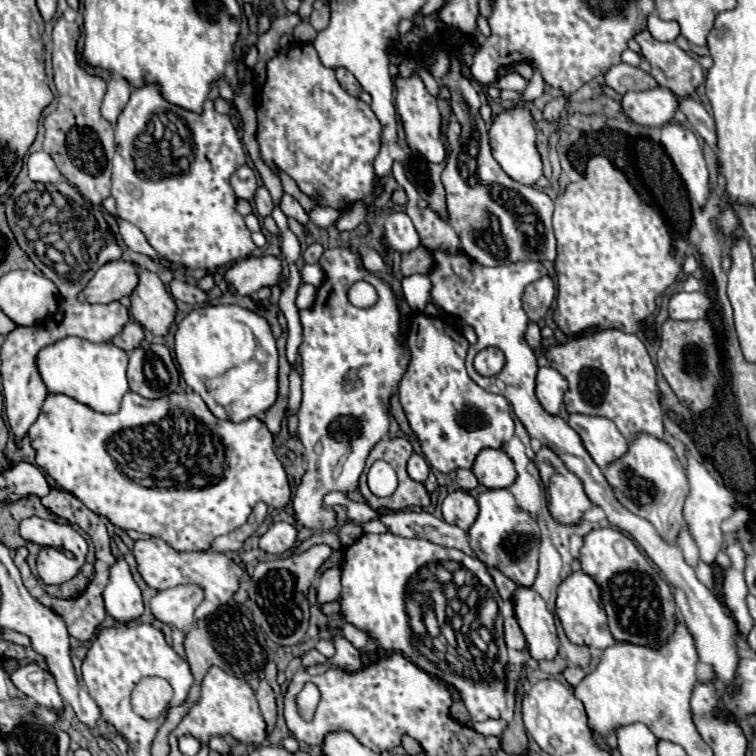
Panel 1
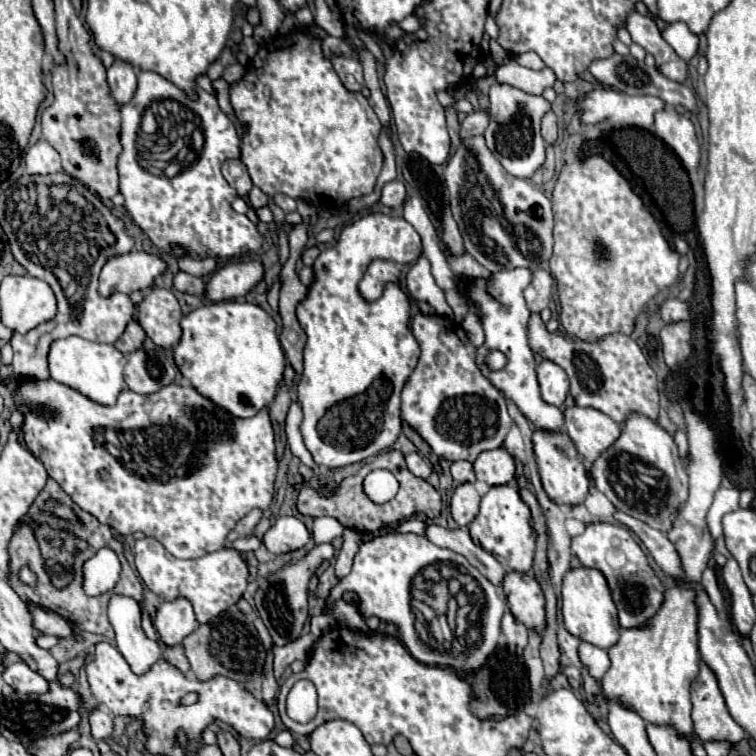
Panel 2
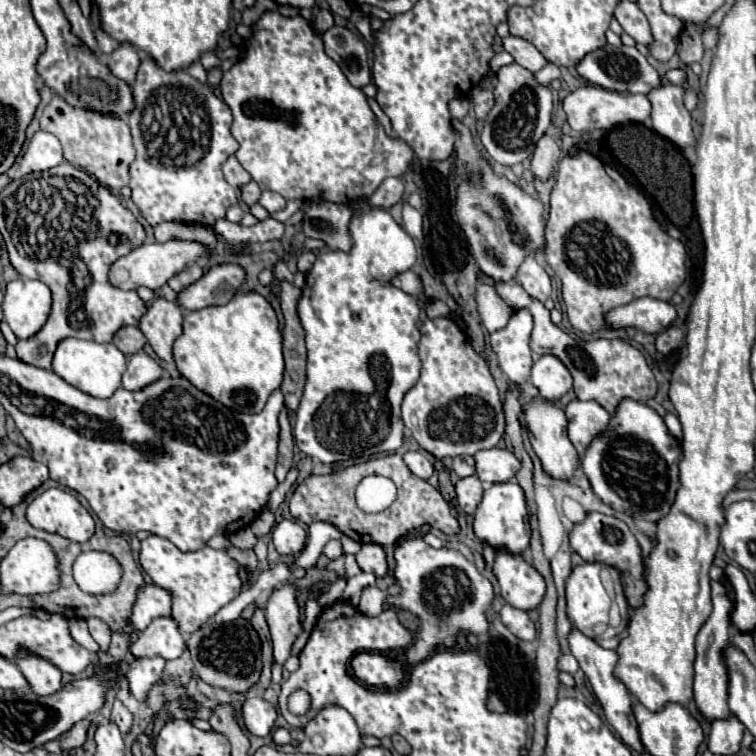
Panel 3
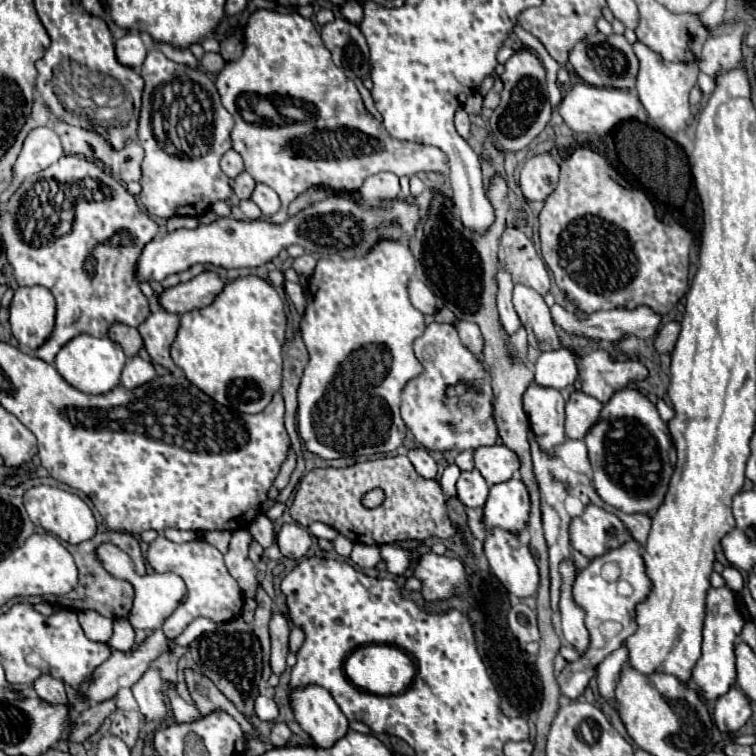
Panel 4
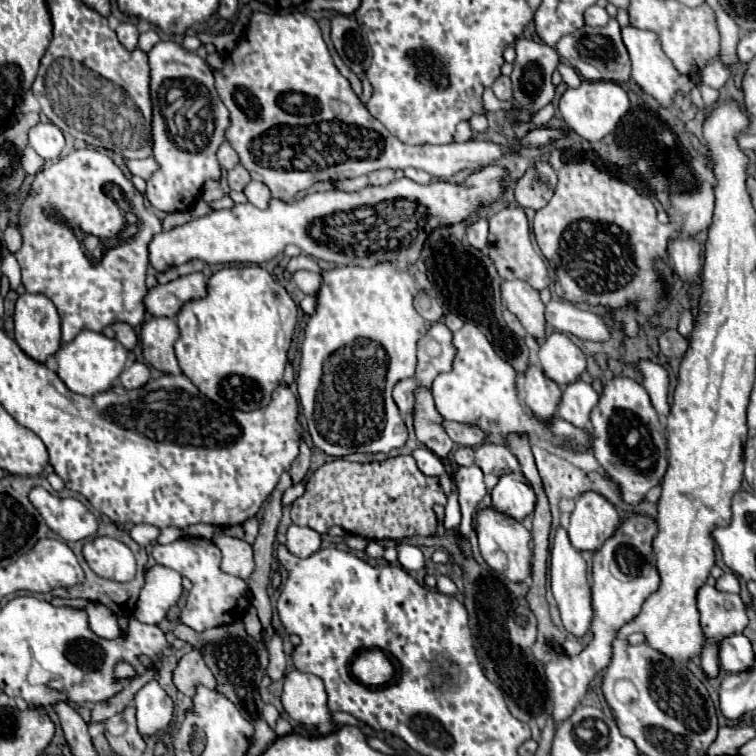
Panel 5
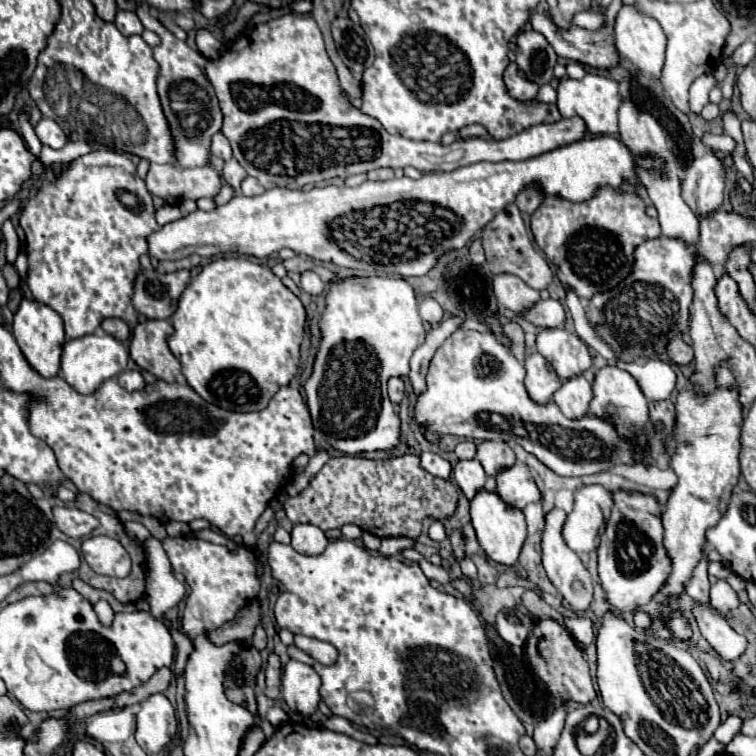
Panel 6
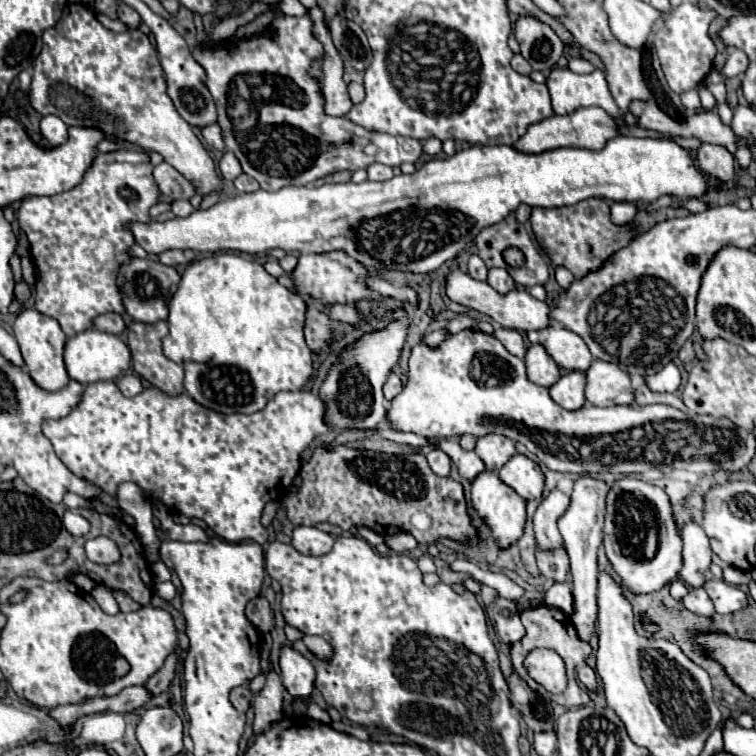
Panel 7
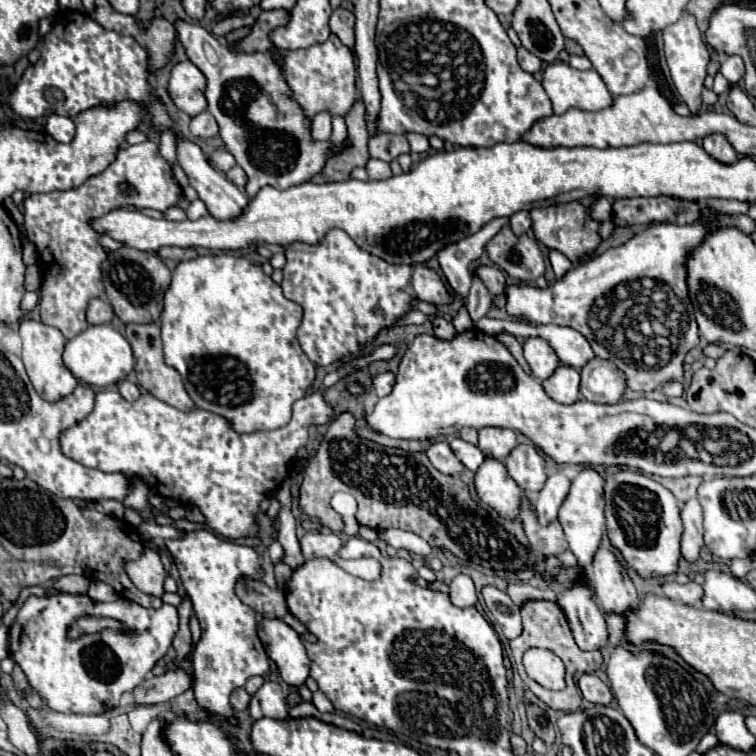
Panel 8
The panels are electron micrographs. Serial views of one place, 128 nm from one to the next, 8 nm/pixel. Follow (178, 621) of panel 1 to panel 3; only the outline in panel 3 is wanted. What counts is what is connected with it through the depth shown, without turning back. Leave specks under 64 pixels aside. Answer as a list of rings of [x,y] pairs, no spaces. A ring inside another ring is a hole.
[[[160,616],[152,620],[152,624],[142,632],[142,640],[134,644],[134,652],[138,652],[138,656],[160,654],[164,660],[180,658],[184,648],[184,636],[172,616]]]

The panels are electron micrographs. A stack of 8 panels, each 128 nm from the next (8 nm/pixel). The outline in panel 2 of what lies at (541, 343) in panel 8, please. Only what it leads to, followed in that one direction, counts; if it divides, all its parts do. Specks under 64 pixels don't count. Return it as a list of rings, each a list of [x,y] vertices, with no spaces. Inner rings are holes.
[[[536,430],[532,436],[538,472],[542,478],[542,486],[548,494],[548,498],[560,506],[578,506],[584,502],[584,498],[590,492],[590,480],[586,476],[586,468],[582,464],[582,458],[578,456],[572,440],[566,432],[544,432]]]

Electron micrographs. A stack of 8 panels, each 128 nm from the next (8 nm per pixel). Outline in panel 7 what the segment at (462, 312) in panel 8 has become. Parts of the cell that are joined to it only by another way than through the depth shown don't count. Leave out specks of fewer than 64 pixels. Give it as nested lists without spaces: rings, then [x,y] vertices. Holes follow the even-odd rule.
[[[460,270],[450,272],[448,282],[446,282],[446,296],[458,304],[470,306],[482,314],[488,314],[492,320],[496,320],[498,324],[502,324],[504,328],[514,328],[514,330],[542,330],[546,326],[552,324],[550,318],[550,306],[546,302],[540,302],[536,298],[532,298],[524,288],[522,290],[514,290],[508,292],[506,296],[494,292],[486,282],[476,282],[472,280],[468,274],[462,274]]]

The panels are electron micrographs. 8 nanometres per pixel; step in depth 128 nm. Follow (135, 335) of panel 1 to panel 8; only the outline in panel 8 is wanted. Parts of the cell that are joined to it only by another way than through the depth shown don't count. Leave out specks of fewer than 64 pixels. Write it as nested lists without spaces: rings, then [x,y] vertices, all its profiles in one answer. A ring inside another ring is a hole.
[[[92,300],[88,306],[88,324],[110,324],[114,318],[114,310],[106,300]]]

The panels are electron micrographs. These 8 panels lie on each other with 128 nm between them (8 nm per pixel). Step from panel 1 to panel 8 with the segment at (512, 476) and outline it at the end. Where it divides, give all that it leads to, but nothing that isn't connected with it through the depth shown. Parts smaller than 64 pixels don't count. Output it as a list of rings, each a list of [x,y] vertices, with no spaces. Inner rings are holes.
[[[482,428],[478,430],[478,448],[486,458],[504,460],[516,446],[516,434],[506,428]]]

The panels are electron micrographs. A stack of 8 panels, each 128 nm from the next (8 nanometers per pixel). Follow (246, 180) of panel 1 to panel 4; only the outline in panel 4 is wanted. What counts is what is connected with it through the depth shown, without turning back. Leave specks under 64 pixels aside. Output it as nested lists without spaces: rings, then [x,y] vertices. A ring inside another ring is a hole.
[[[228,150],[228,152],[222,156],[220,166],[222,166],[224,174],[226,174],[228,178],[232,178],[232,180],[244,170],[244,162],[242,162],[242,158],[238,156],[236,150]]]

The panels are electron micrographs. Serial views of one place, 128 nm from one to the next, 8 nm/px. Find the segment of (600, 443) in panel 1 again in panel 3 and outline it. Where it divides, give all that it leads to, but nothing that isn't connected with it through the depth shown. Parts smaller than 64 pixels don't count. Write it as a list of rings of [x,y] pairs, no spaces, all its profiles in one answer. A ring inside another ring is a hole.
[[[572,400],[564,408],[568,418],[568,436],[582,456],[590,442],[600,436],[610,422],[610,414],[598,402],[580,402]]]

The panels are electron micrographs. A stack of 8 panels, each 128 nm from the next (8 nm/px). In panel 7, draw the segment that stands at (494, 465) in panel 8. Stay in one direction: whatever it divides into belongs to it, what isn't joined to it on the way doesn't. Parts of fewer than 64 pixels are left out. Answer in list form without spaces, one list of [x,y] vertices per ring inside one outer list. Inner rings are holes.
[[[482,472],[482,476],[478,476],[478,480],[472,482],[470,498],[472,498],[474,510],[490,528],[498,548],[508,548],[520,540],[520,536],[524,534],[524,524],[526,524],[526,502],[510,486],[502,484],[496,474]]]

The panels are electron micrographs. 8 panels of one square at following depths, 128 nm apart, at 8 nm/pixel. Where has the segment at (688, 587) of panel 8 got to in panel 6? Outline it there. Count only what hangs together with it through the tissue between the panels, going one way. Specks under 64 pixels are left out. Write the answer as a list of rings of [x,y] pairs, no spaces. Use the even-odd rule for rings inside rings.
[[[696,606],[694,610],[694,618],[700,626],[702,636],[708,640],[708,644],[718,652],[718,656],[726,662],[736,662],[748,646],[748,640],[742,634],[736,634],[728,622],[714,614],[710,608],[702,608]]]

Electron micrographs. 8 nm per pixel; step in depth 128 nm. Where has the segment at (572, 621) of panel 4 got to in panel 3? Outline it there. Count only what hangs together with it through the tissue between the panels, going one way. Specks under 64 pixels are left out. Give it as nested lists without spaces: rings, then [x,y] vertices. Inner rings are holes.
[[[572,630],[570,636],[568,636],[568,644],[570,644],[570,650],[574,654],[574,658],[578,660],[580,668],[584,670],[586,678],[590,680],[590,686],[598,698],[598,702],[602,704],[602,710],[606,714],[606,720],[608,724],[616,730],[616,734],[622,738],[622,742],[636,750],[638,754],[644,752],[644,746],[642,746],[642,740],[640,740],[640,732],[638,732],[638,724],[636,724],[636,718],[632,714],[632,696],[628,692],[628,688],[620,682],[620,680],[614,680],[614,664],[618,662],[618,654],[614,650],[606,650],[602,646],[598,646],[594,640],[586,638],[582,632],[578,630]]]

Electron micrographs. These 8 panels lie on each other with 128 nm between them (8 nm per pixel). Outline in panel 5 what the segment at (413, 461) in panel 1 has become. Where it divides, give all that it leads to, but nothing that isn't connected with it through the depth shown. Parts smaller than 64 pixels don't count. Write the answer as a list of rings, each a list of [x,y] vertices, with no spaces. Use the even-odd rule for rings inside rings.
[[[416,448],[412,452],[412,458],[416,460],[416,464],[418,464],[418,468],[420,468],[422,474],[436,476],[436,478],[440,478],[444,474],[444,464],[442,464],[442,460],[432,450],[428,450],[428,448]]]

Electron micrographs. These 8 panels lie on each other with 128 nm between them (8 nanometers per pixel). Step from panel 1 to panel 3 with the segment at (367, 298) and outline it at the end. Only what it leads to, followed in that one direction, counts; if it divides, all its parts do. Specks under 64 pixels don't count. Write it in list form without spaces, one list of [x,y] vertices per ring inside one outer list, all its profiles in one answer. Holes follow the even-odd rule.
[[[406,270],[406,272],[400,272],[400,274],[392,276],[390,284],[404,290],[404,292],[408,292],[408,294],[412,294],[412,296],[420,296],[420,292],[422,292],[420,278],[412,270]]]

